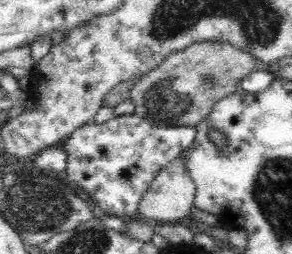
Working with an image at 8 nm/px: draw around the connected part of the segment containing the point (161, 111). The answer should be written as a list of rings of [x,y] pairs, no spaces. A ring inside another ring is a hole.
[[[223,40],[200,41],[189,44],[185,49],[175,50],[147,75],[134,81],[129,98],[135,105],[134,113],[149,123],[163,127],[179,127],[196,125],[209,117],[212,107],[221,99],[232,93],[241,91],[241,81],[245,75],[255,71],[257,58],[247,50],[243,50]]]

